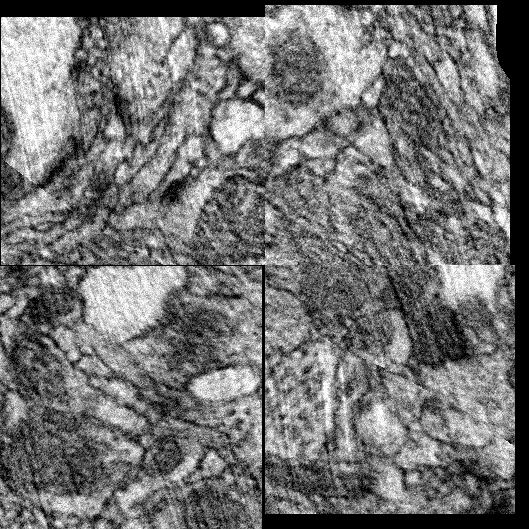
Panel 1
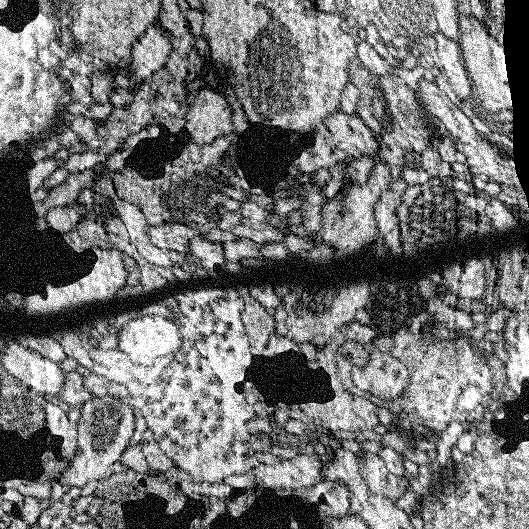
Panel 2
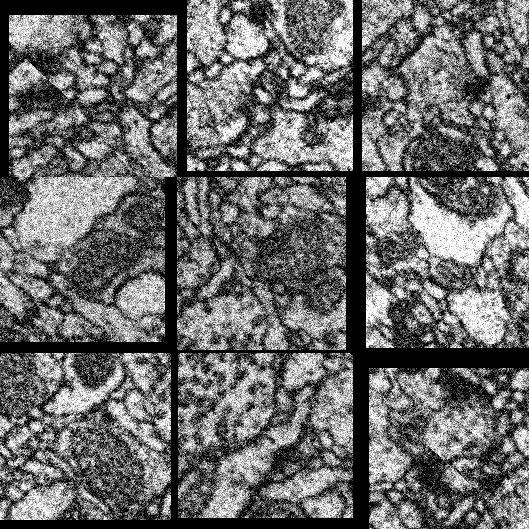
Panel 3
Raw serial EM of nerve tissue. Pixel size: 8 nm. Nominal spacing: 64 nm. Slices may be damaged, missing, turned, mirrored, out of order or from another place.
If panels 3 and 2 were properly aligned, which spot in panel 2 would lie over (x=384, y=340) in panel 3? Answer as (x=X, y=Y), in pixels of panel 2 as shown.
(x=366, y=329)

